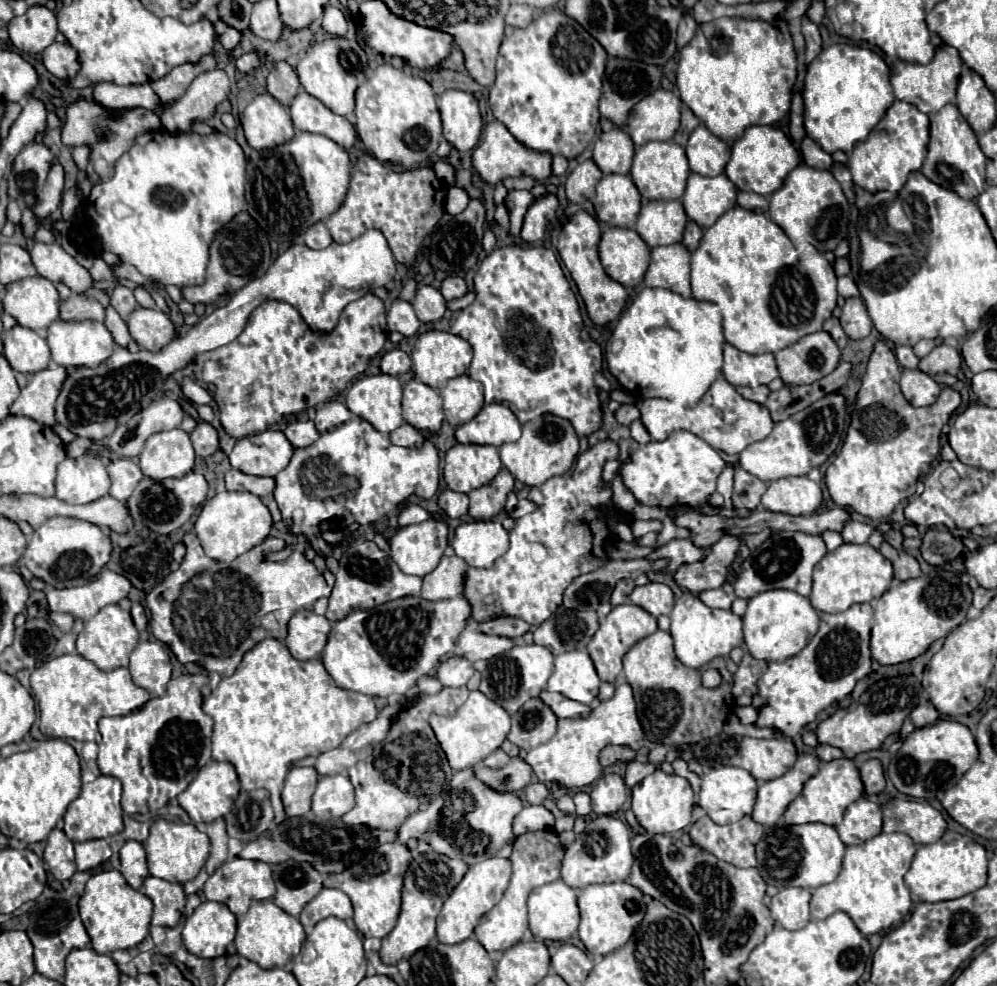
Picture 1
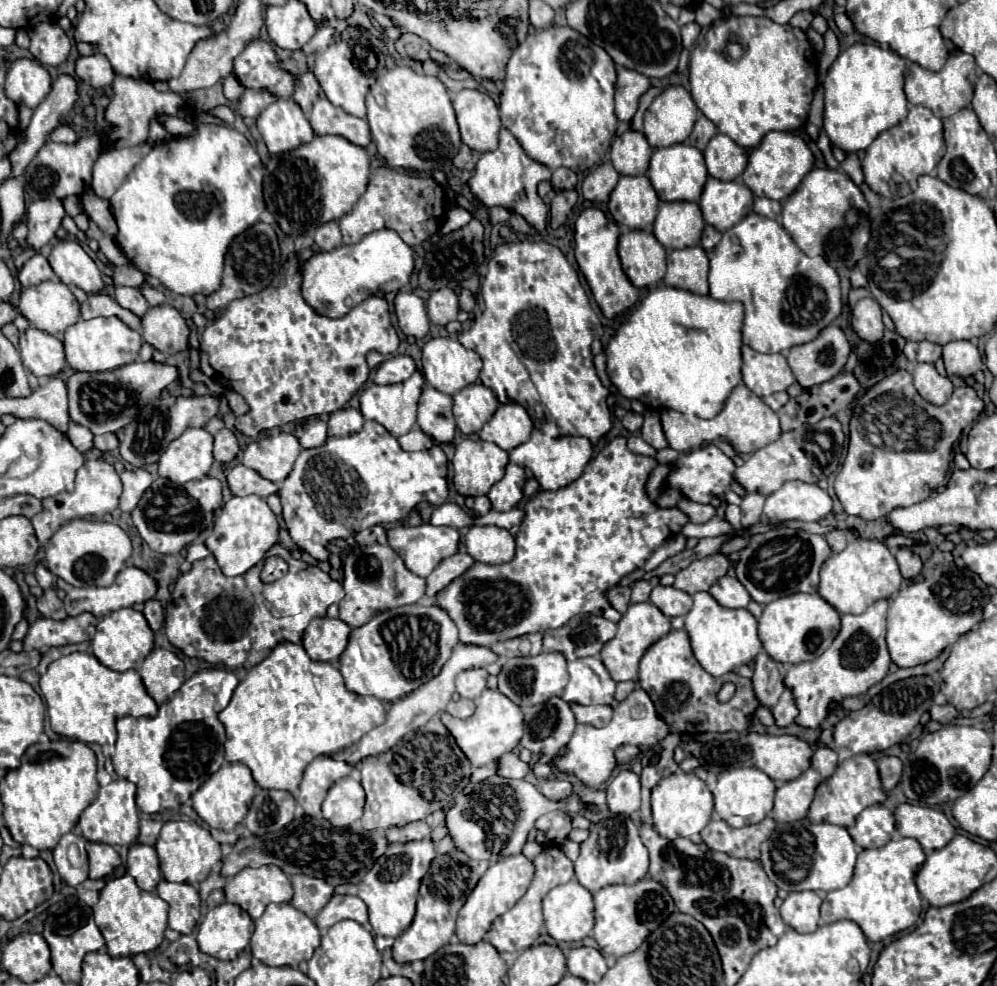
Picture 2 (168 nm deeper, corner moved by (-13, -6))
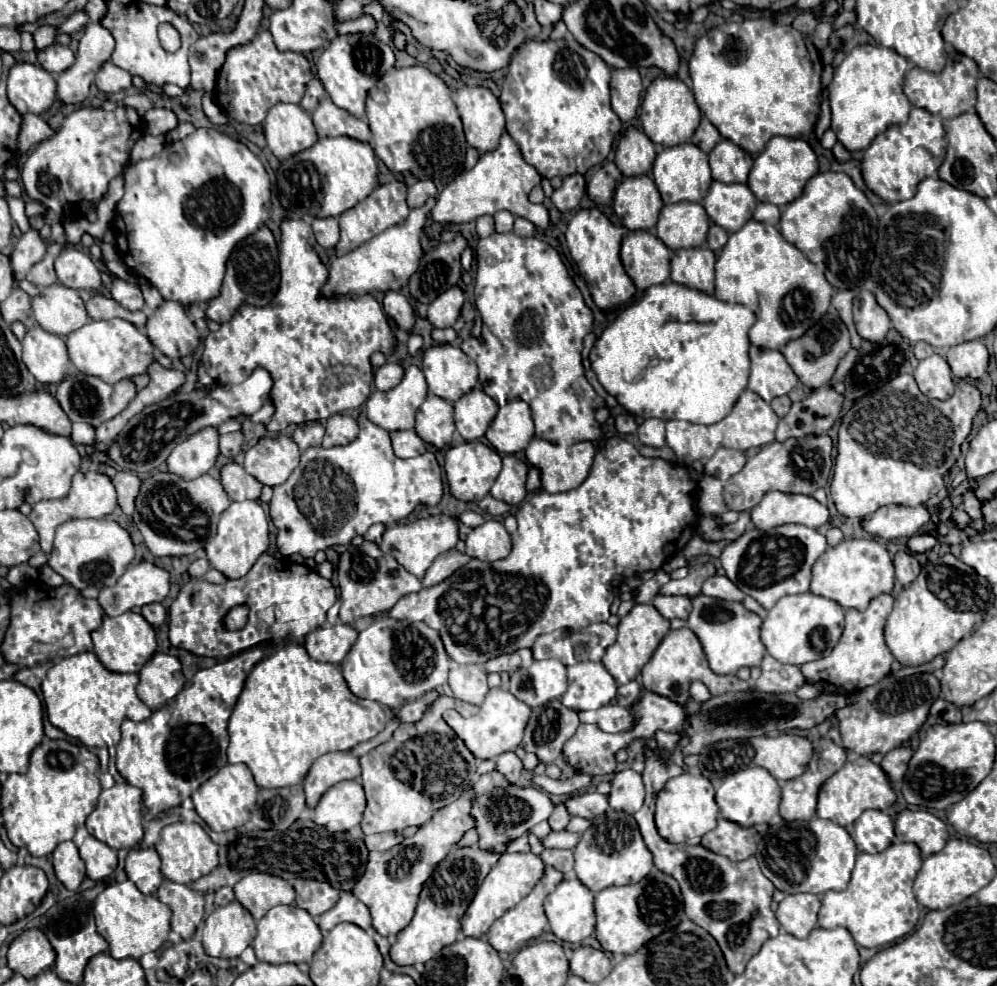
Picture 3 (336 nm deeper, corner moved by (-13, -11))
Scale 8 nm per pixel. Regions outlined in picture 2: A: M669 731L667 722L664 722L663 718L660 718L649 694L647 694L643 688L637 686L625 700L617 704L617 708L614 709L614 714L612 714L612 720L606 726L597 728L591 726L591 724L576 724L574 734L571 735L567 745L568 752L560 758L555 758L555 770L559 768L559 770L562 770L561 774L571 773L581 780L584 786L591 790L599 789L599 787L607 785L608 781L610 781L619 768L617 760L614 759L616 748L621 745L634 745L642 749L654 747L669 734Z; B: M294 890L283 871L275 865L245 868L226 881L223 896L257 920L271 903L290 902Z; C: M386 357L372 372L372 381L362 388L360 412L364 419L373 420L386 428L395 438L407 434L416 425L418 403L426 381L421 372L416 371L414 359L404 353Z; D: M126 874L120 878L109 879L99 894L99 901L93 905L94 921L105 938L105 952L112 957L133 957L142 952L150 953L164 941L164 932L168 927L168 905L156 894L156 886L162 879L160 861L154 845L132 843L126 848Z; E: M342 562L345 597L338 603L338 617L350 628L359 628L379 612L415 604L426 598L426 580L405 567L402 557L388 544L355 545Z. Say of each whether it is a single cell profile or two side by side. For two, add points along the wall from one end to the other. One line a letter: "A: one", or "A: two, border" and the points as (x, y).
A: one
B: one
C: two, border (415, 371), (406, 379), (396, 383), (380, 384), (372, 382)
D: two, border (126, 873), (142, 889), (154, 892)
E: one

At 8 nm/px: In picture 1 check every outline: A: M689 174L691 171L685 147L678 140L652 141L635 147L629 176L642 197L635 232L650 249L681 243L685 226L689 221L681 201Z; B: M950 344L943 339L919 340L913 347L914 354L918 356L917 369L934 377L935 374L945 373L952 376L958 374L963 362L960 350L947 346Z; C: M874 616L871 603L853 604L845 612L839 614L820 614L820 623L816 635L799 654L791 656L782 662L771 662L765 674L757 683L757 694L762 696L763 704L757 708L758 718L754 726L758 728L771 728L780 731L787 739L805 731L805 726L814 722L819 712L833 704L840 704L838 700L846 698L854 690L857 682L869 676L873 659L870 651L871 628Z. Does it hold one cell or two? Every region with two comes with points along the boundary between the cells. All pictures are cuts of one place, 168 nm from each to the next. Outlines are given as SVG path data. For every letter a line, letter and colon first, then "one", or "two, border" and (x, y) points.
A: two, border (642, 200), (678, 199), (680, 201)
B: two, border (945, 341), (936, 345), (924, 357), (919, 359)
C: one

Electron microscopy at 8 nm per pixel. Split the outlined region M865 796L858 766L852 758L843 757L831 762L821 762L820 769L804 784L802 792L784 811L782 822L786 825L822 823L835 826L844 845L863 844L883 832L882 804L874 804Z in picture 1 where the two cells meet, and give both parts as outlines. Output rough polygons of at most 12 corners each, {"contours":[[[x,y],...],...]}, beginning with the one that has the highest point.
{"contours":[[[852,758],[822,761],[786,807],[786,825],[836,827],[863,796]],[[866,796],[835,827],[844,845],[883,832],[882,804]]]}

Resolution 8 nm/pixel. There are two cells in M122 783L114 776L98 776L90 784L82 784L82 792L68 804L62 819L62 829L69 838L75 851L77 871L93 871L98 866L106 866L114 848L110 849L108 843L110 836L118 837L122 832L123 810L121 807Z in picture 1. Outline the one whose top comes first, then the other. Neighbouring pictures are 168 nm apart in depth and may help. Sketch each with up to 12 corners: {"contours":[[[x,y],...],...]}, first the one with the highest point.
{"contours":[[[98,776],[68,804],[72,843],[122,832],[122,783]],[[107,839],[73,843],[77,871],[106,866]]]}

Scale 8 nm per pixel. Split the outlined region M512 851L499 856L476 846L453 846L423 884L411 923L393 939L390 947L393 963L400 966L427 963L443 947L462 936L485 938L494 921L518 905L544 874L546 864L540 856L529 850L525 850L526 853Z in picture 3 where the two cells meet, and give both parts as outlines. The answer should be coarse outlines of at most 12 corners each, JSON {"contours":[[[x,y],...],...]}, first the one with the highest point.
{"contours":[[[453,846],[423,884],[393,963],[427,963],[461,918],[499,854]],[[529,850],[499,856],[461,918],[485,938],[518,905],[546,864]]]}

